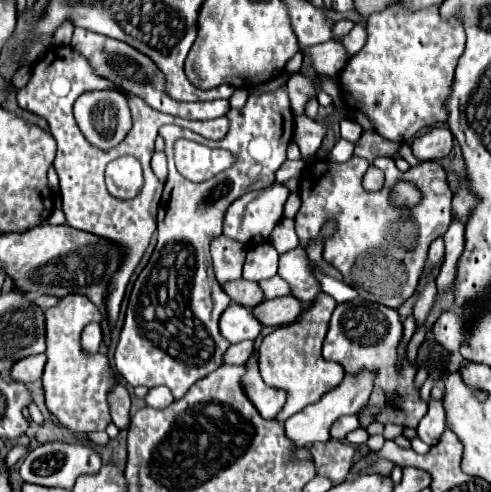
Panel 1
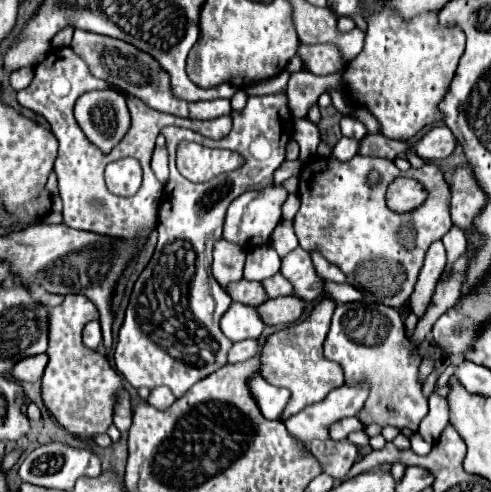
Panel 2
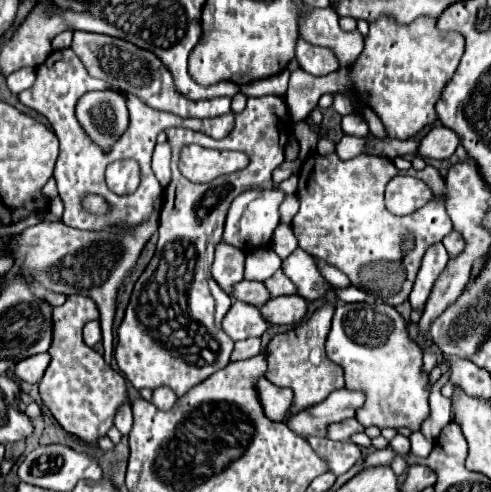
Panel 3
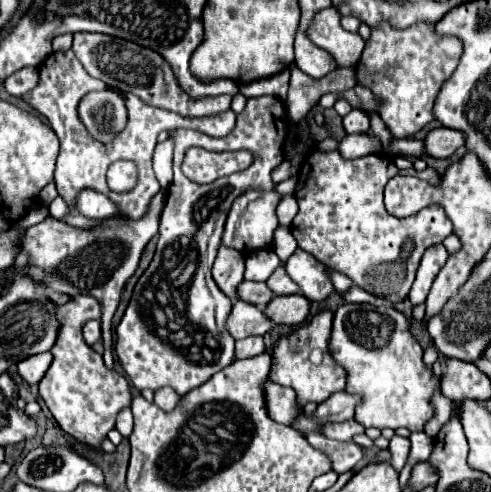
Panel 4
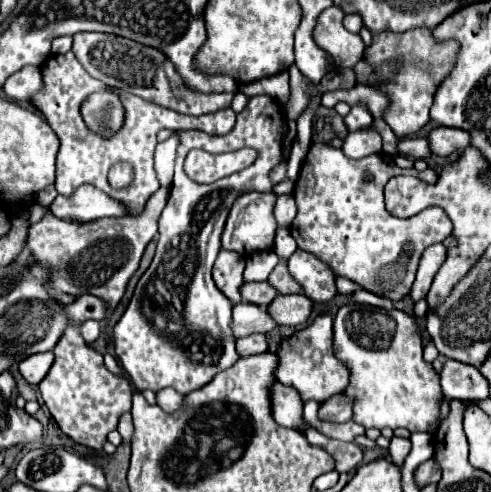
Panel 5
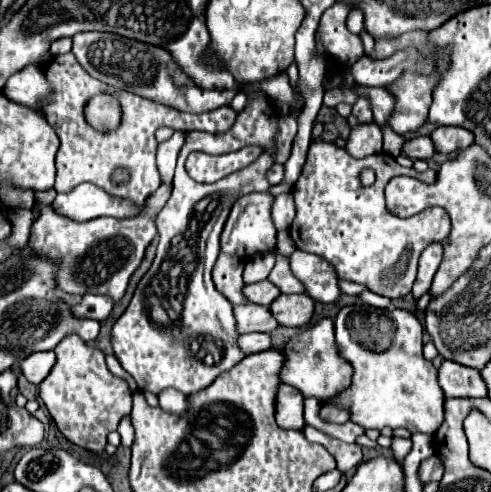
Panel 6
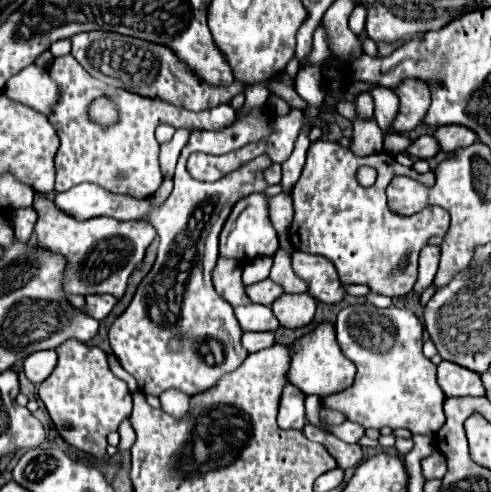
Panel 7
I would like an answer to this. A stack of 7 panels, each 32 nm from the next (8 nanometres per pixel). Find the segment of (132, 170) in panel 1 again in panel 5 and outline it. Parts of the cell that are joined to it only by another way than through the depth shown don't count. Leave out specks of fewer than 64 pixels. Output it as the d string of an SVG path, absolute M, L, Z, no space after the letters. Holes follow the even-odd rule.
M116 164L108 172L108 182L112 184L112 188L128 188L132 184L132 178L134 172L130 164Z

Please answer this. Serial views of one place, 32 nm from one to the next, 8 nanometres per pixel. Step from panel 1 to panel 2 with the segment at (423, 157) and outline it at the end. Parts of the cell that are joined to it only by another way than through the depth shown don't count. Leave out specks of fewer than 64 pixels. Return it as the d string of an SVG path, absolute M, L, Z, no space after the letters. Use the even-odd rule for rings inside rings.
M436 126L430 132L426 132L416 144L414 152L422 160L442 160L452 154L456 148L456 138L446 126Z

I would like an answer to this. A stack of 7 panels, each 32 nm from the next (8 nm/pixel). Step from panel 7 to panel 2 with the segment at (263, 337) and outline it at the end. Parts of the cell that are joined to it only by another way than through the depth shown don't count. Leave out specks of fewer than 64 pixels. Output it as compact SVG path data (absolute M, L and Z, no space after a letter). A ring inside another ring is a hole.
M242 340L242 342L236 342L230 352L228 352L228 364L236 364L236 362L244 362L252 356L256 356L260 352L258 348L258 342L256 340Z

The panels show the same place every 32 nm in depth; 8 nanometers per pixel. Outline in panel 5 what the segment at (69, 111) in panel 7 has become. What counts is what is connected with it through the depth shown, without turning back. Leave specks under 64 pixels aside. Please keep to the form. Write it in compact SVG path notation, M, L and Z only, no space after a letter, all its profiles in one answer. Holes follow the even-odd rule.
M72 52L52 54L42 66L42 78L44 78L44 86L40 92L36 92L32 96L32 104L46 116L48 124L60 138L60 152L56 158L56 190L58 190L58 194L72 196L78 186L92 184L98 190L106 192L110 198L120 200L120 204L128 210L130 216L142 214L148 198L160 188L160 182L156 180L156 172L154 172L156 134L160 130L164 130L164 128L168 128L168 130L202 130L212 136L224 136L234 128L234 122L236 122L236 114L232 108L226 108L226 110L220 110L214 114L204 114L204 116L184 116L174 110L150 104L134 94L122 92L120 98L126 108L124 128L120 132L116 132L116 136L112 136L108 140L100 140L100 136L92 134L86 128L86 124L80 116L80 104L84 102L84 98L88 94L104 90L106 86L100 80L92 78L82 68L82 64L76 60L76 56ZM116 162L130 162L134 166L134 174L136 174L134 182L132 182L132 186L128 186L124 190L110 188L108 178L106 178L108 170Z

